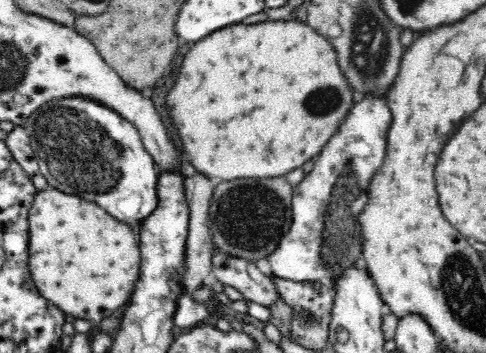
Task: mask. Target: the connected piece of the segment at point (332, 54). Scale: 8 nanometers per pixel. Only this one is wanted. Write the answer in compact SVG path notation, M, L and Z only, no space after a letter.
M267 19L254 24L243 24L242 22L232 24L226 29L220 29L208 37L204 37L202 41L198 41L184 57L182 61L182 69L180 69L180 77L176 81L176 85L172 87L172 91L168 93L168 105L170 105L170 113L172 119L176 123L178 135L184 143L184 149L190 157L190 163L206 176L218 177L224 181L230 179L246 178L264 178L270 179L286 175L298 167L302 167L306 161L314 160L314 158L322 151L322 148L328 143L337 132L340 125L346 119L348 112L354 105L352 94L354 93L349 81L344 77L342 69L338 67L338 57L336 51L332 47L332 43L328 43L322 35L318 35L316 30L298 20L280 20L272 21Z

